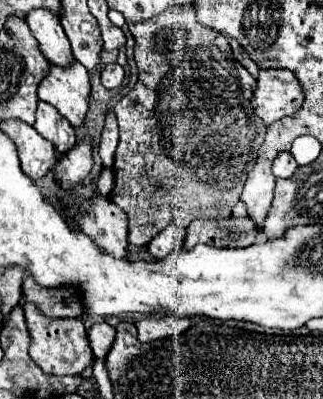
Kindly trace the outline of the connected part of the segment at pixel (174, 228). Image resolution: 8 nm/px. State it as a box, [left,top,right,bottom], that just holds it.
[147,223,185,259]

